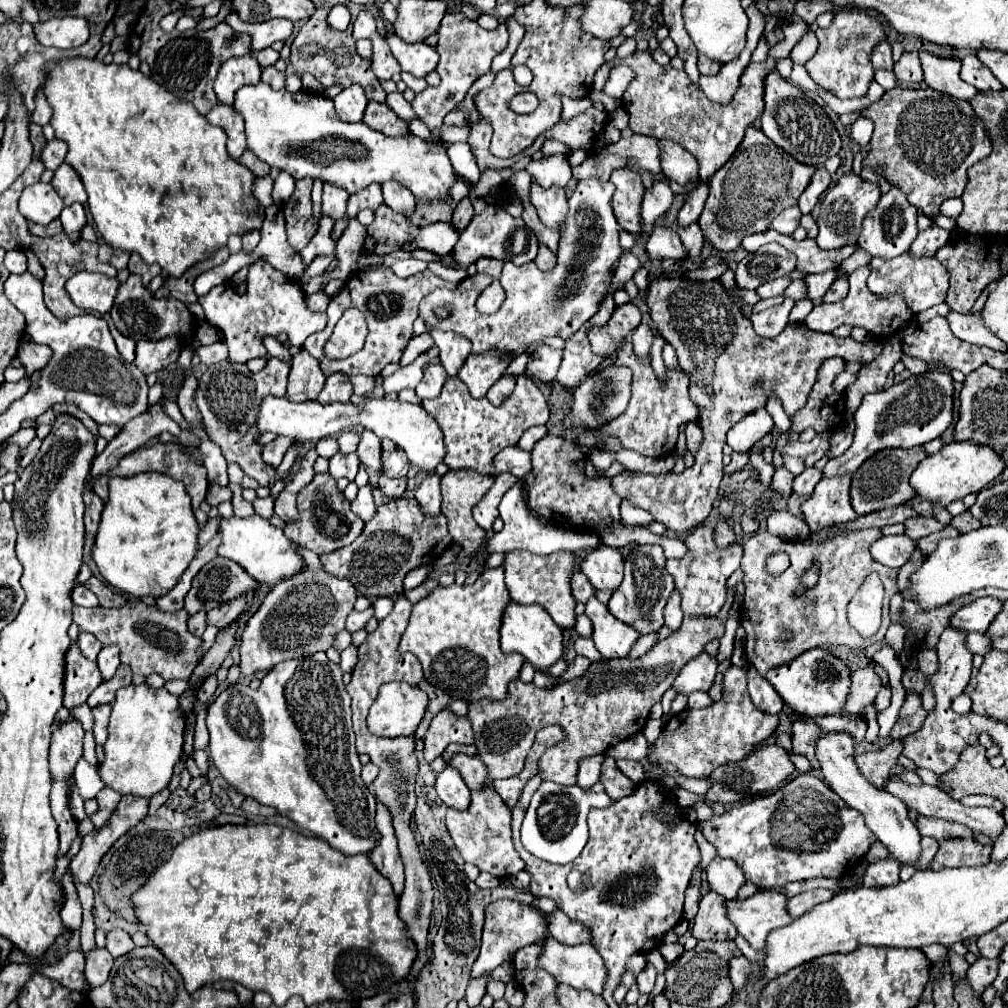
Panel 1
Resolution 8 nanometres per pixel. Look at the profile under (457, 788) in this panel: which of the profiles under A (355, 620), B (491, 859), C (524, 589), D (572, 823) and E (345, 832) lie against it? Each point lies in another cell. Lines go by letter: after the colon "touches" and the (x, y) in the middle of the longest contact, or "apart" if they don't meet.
A: apart
B: touches (465, 808)
C: apart
D: apart
E: apart

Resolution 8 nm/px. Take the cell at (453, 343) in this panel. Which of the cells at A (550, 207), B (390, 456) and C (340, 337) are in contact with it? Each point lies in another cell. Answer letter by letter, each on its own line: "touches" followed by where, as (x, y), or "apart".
A: apart
B: apart
C: apart

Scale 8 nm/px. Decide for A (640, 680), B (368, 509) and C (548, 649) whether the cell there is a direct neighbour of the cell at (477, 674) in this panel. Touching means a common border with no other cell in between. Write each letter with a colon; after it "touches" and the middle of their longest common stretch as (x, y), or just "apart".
A: touches (495, 699)
B: apart
C: touches (499, 637)

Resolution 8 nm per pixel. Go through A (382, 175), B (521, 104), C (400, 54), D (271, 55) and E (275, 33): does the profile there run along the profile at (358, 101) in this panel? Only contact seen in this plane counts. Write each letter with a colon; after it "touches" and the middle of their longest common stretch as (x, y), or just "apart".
A: touches (340, 117)
B: apart
C: apart
D: apart
E: apart

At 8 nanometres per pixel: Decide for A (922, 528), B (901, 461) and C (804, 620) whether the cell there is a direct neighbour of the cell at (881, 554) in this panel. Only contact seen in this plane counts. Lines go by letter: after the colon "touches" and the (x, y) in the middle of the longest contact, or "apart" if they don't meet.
A: touches (909, 537)
B: apart
C: touches (877, 560)

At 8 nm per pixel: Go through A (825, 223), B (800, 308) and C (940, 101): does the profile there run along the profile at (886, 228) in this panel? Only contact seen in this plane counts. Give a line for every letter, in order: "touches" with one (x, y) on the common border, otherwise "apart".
A: touches (864, 219)
B: apart
C: touches (906, 196)

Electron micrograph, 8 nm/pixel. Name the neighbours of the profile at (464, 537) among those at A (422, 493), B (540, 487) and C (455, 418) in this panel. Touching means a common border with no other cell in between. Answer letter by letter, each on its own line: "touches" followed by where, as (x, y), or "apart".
A: touches (440, 494)
B: apart
C: touches (473, 469)

